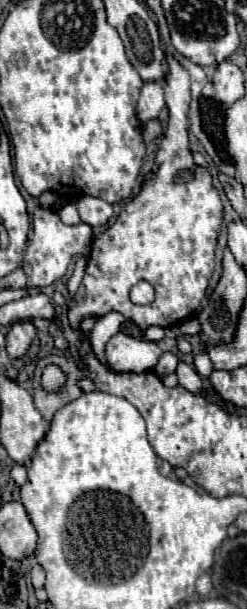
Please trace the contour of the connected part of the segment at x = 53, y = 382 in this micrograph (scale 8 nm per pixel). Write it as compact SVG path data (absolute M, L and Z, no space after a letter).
M48 365L48 367L44 369L44 373L42 373L42 385L44 385L44 389L52 391L52 389L62 387L62 383L64 383L62 371L60 371L56 365Z

